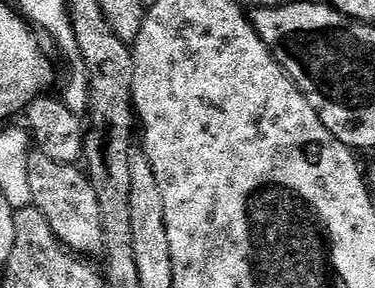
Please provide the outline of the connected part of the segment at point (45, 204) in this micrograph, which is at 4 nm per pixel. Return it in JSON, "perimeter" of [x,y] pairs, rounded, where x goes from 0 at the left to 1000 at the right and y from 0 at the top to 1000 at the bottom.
{"perimeter":[[[85,528],[72,552],[77,667],[88,667],[83,712],[109,733],[120,764],[131,764],[131,792],[141,792],[181,868],[213,889],[272,885],[269,708],[259,708],[259,667],[248,667],[240,618],[208,573],[155,563],[141,556],[141,542],[107,528]]]}

